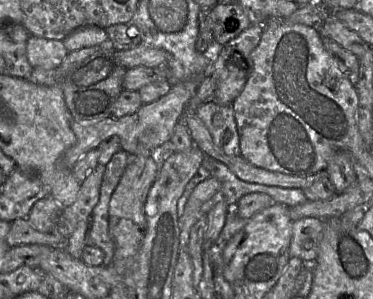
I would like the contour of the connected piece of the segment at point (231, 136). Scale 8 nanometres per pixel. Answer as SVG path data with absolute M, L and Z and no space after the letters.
M208 101L198 106L198 117L206 125L215 145L228 156L240 155L240 140L232 104Z

